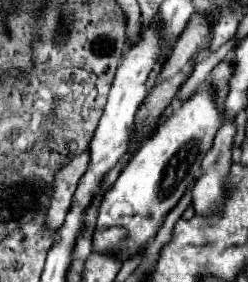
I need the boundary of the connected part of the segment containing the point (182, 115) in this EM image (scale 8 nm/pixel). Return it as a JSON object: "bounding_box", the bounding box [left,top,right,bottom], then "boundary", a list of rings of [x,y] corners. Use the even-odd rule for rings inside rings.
{"bounding_box":[92,85,218,261],"boundary":[[[204,85],[188,101],[184,101],[180,109],[174,111],[154,131],[154,135],[144,141],[144,145],[140,145],[116,183],[104,191],[92,235],[94,253],[110,255],[120,261],[142,257],[146,253],[146,247],[156,237],[164,217],[178,205],[182,193],[186,193],[188,185],[198,175],[202,155],[210,149],[214,131],[218,131],[218,111],[210,95],[210,89]]]}

